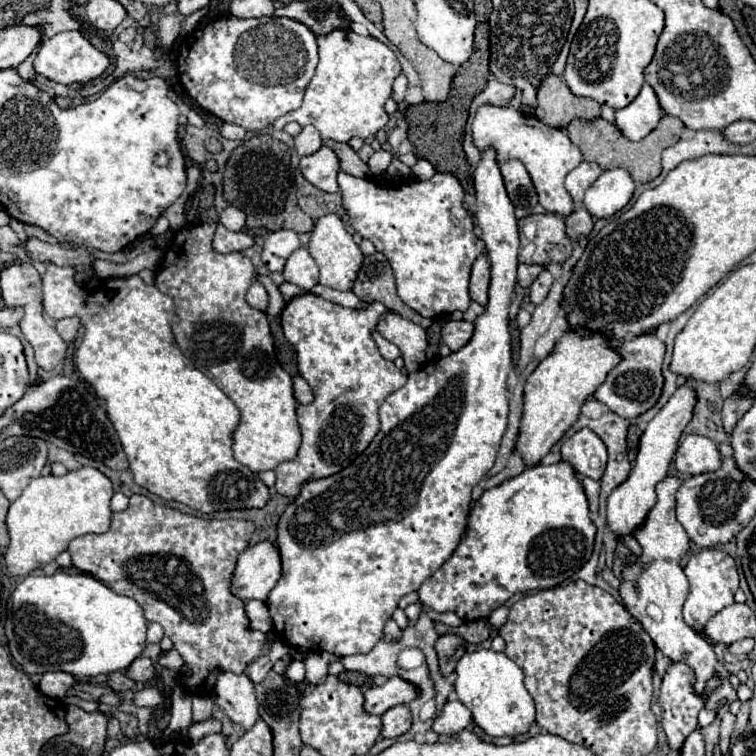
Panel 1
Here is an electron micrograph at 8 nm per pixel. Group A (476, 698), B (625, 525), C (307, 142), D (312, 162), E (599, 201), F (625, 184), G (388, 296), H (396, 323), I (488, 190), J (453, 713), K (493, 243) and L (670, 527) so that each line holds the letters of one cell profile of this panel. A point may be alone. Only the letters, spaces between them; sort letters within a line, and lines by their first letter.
A
B
C
D
E F
G
H
I K
J
L

